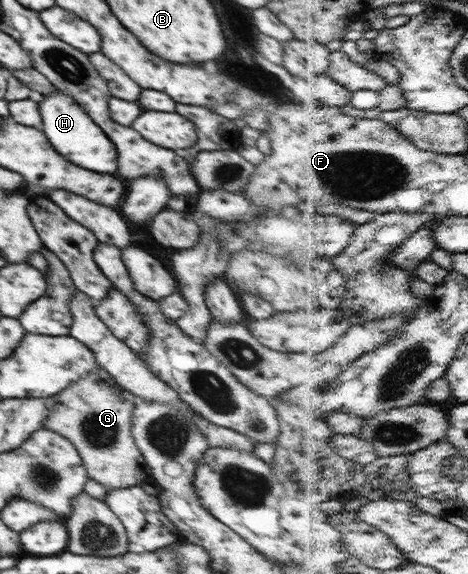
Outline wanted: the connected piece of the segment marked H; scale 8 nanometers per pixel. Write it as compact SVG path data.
M60 90L53 91L44 96L40 103L40 115L44 129L42 133L48 137L52 147L72 161L74 165L80 165L84 169L92 169L98 173L114 173L118 169L116 165L116 149L112 141L104 135L104 131L84 113L84 109L74 103L68 95L64 95Z

